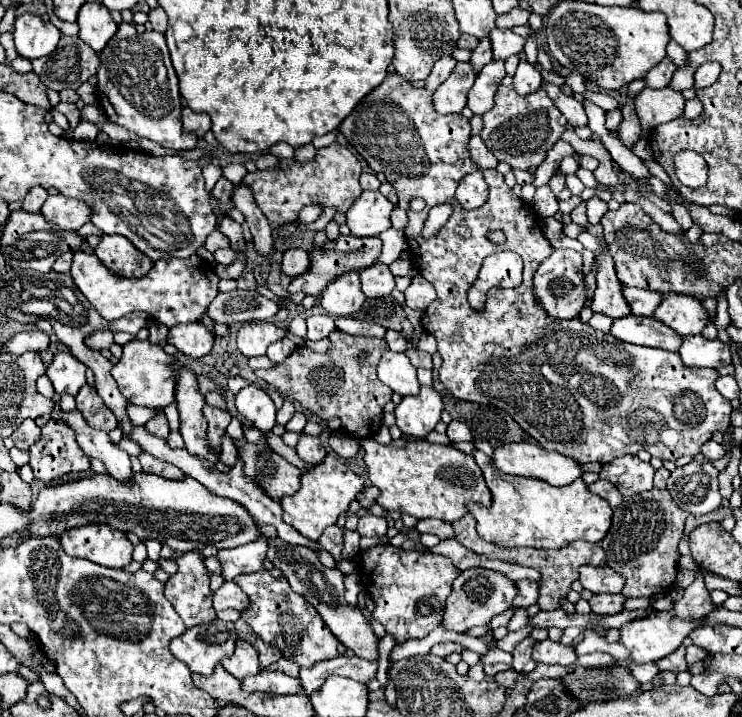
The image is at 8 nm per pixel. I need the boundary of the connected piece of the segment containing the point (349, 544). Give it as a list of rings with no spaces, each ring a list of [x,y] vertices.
[[[344,529],[344,547],[342,551],[343,559],[352,559],[360,552],[360,539],[359,533],[354,530]]]

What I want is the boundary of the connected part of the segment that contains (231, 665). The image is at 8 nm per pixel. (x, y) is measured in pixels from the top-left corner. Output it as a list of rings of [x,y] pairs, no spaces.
[[[237,638],[235,654],[231,658],[223,658],[221,660],[221,666],[229,674],[233,674],[235,678],[239,678],[239,680],[243,680],[245,676],[257,674],[261,670],[259,660],[257,660],[257,650],[249,642],[245,642],[241,638]]]

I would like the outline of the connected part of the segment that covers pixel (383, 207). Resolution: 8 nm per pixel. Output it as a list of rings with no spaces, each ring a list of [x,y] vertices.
[[[365,190],[355,204],[347,210],[347,226],[351,234],[363,236],[379,236],[381,232],[391,228],[391,212],[395,204],[385,198],[381,192]]]

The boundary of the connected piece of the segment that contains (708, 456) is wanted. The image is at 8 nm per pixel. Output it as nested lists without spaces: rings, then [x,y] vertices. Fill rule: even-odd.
[[[709,440],[709,442],[705,442],[705,446],[701,448],[701,454],[703,454],[703,458],[705,458],[705,460],[713,462],[713,460],[723,458],[723,456],[725,456],[725,450],[723,450],[723,446],[721,446],[719,442]]]

